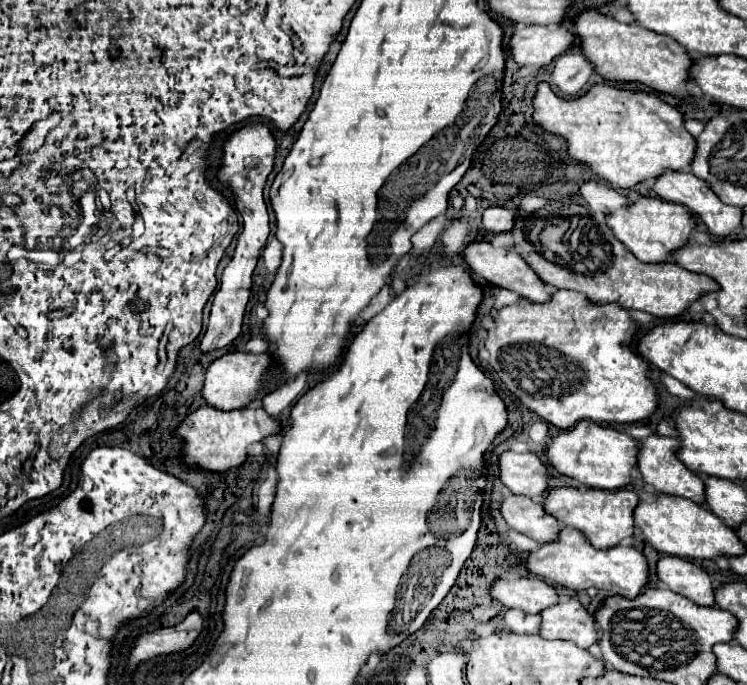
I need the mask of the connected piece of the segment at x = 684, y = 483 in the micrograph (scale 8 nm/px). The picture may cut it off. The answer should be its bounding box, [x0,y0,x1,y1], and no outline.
[637,436,703,504]

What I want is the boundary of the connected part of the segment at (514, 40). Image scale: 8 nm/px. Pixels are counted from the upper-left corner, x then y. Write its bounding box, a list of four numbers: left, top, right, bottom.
[509,26,573,66]

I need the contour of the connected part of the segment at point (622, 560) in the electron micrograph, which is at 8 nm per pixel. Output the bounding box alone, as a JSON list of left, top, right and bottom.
[525,528,647,598]

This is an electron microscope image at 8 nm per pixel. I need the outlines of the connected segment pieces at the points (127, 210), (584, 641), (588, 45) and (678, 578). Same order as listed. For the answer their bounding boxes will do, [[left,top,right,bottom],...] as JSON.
[[111,200,136,225],[539,596,599,648],[573,10,691,98],[657,556,715,606]]

